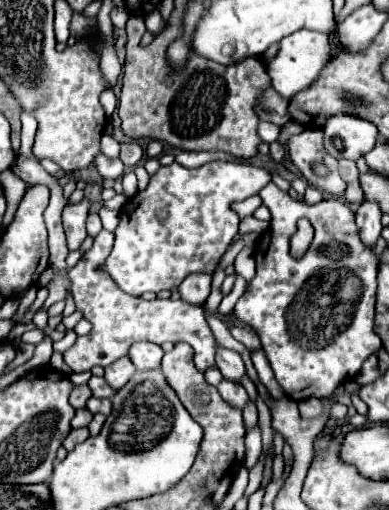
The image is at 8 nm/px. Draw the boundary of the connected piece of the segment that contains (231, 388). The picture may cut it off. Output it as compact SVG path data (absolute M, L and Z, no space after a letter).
M222 381L220 385L218 385L218 391L220 391L220 395L222 395L222 399L226 401L226 403L230 403L232 407L236 407L236 409L244 409L246 407L246 403L248 403L248 393L246 393L246 389L242 387L242 385L236 385L236 383L232 383L232 381Z

